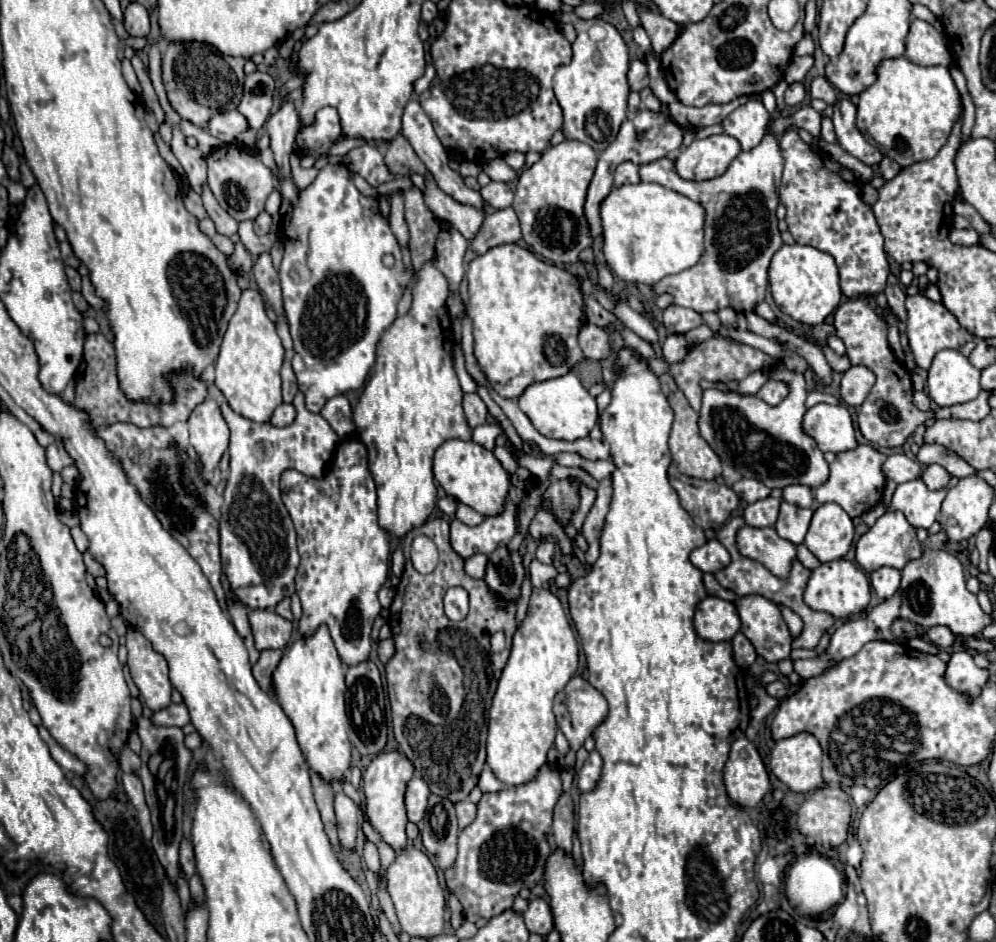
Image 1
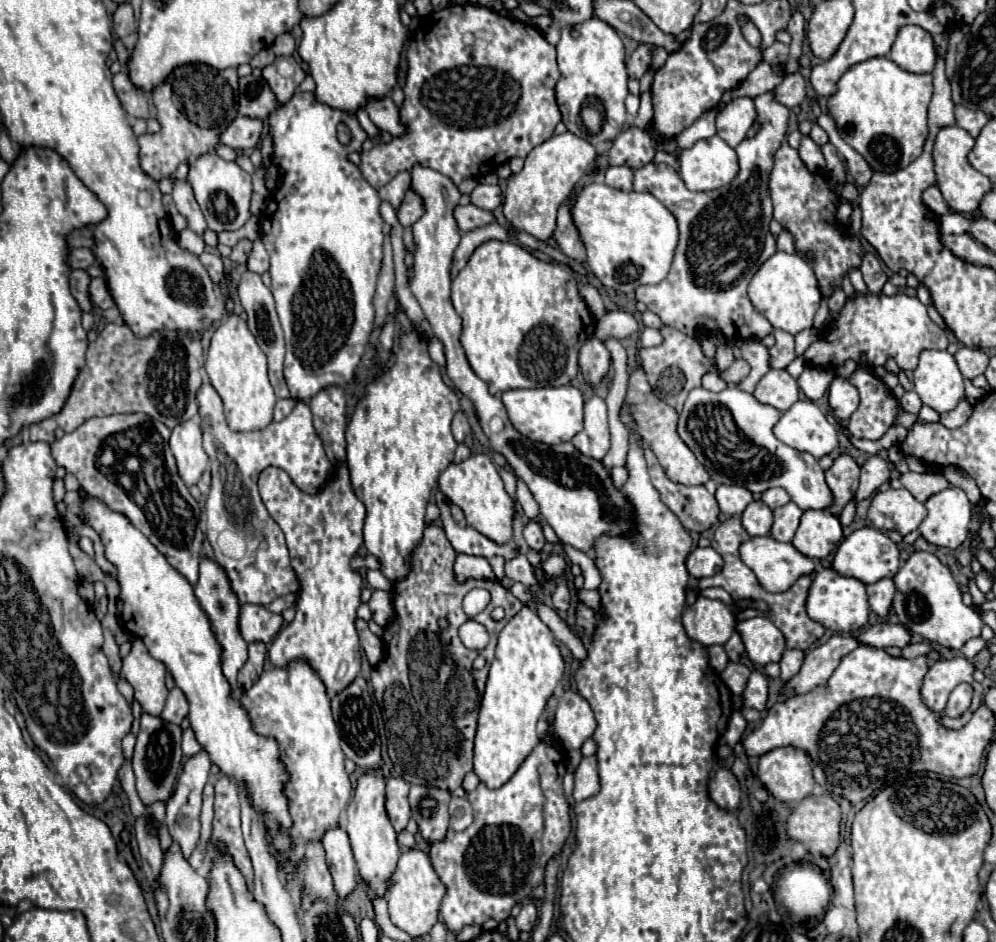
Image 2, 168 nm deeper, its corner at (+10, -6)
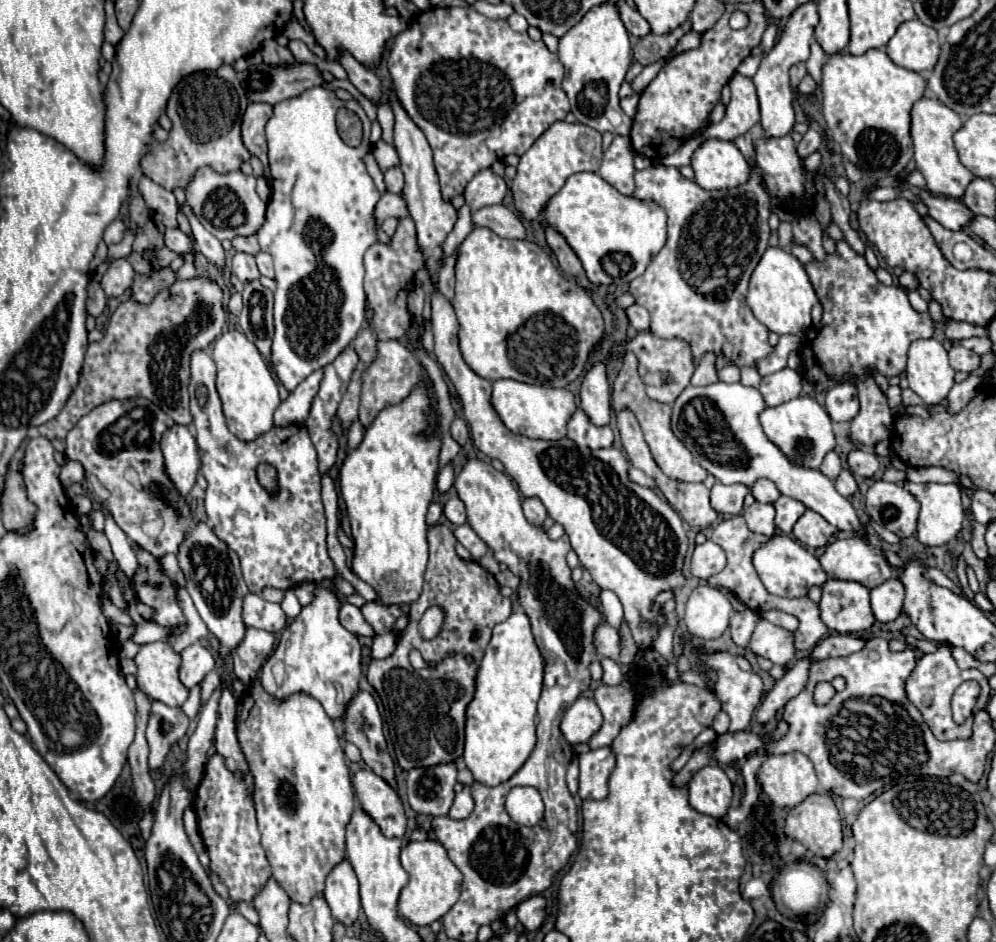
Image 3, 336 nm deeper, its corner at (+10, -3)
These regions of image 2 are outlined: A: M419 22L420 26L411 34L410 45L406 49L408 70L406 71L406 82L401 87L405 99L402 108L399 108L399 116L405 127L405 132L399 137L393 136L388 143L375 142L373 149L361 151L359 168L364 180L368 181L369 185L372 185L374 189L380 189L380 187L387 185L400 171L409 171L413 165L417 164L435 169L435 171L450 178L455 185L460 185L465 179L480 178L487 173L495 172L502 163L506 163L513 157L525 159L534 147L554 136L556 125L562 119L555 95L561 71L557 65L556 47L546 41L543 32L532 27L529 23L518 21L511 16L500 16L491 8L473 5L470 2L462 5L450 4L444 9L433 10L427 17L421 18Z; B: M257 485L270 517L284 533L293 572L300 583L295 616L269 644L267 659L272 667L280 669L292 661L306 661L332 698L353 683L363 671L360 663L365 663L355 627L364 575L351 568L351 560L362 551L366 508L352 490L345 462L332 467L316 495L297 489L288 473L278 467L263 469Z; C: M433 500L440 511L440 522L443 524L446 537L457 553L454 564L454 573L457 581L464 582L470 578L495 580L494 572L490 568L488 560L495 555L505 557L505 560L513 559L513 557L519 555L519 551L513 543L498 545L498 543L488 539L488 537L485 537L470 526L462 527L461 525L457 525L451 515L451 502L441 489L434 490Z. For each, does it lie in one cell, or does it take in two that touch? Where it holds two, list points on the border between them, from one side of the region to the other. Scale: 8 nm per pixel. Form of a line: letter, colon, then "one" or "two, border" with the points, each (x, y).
A: one
B: one
C: two, border (457, 554), (463, 552), (483, 556), (488, 559)

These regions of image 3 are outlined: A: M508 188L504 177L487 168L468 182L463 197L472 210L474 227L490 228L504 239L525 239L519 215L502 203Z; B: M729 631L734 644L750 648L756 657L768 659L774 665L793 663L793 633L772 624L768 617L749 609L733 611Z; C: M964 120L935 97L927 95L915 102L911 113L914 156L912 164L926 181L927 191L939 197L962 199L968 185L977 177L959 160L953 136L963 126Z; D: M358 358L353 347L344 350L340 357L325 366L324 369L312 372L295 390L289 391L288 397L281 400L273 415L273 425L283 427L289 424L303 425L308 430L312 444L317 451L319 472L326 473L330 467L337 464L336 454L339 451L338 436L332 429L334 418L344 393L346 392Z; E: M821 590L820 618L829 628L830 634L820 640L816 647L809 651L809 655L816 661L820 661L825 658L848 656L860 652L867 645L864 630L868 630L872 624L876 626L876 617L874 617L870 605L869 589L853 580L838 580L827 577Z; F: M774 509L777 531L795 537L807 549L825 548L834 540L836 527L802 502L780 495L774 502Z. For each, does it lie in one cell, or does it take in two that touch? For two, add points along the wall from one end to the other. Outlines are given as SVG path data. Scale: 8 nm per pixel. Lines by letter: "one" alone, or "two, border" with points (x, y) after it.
A: two, border (502, 204), (484, 205), (472, 211)
B: two, border (762, 615), (755, 622), (749, 637), (748, 646)
C: one
D: two, border (323, 369), (318, 389), (311, 402), (304, 425)
E: two, border (830, 633), (839, 632), (863, 635)
F: two, border (806, 508), (792, 526), (792, 535)

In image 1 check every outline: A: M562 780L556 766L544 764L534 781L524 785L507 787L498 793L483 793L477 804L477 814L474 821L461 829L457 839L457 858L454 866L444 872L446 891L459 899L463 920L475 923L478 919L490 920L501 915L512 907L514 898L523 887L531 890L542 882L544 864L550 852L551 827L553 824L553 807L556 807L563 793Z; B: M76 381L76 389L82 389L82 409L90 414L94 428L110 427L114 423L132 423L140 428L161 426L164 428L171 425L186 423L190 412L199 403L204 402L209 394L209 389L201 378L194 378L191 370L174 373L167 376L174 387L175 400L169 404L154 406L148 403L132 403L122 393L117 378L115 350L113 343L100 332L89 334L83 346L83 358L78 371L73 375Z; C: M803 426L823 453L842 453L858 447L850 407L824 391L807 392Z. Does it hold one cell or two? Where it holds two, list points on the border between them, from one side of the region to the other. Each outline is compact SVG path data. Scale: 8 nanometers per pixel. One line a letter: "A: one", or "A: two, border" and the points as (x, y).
A: one
B: one
C: two, border (841, 402), (836, 404), (818, 402), (807, 409)

